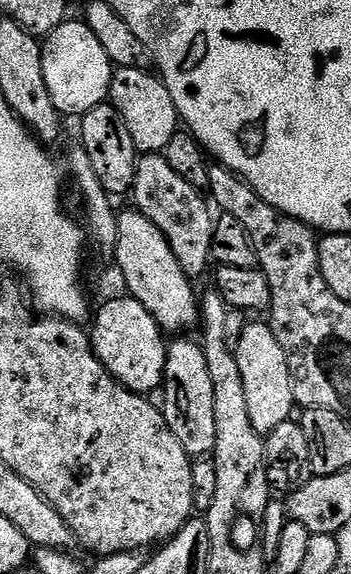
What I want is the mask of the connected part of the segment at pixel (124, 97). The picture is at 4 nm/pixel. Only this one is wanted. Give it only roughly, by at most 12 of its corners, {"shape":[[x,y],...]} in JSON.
{"shape":[[116,68],[109,101],[136,154],[162,154],[181,122],[154,72]]}

